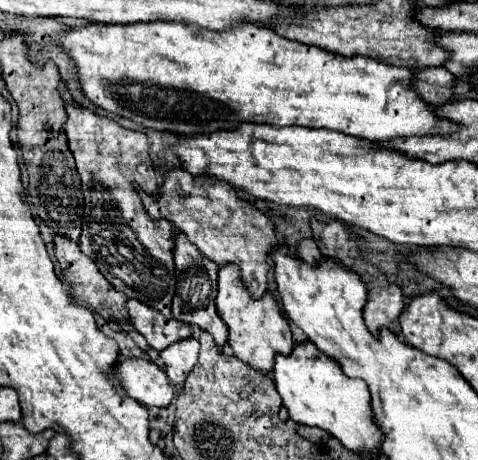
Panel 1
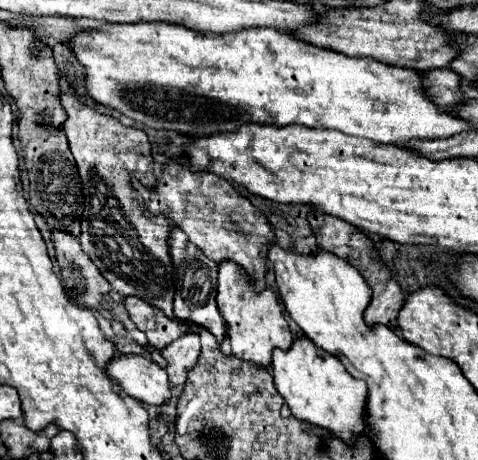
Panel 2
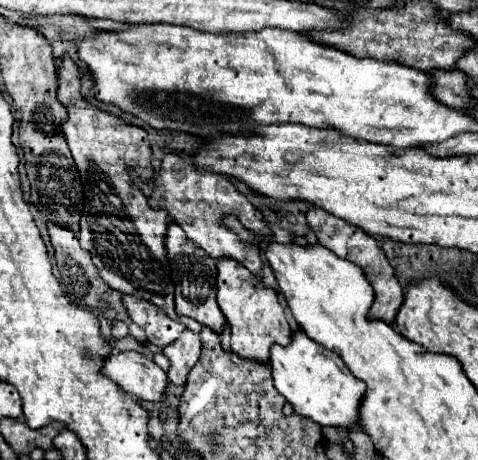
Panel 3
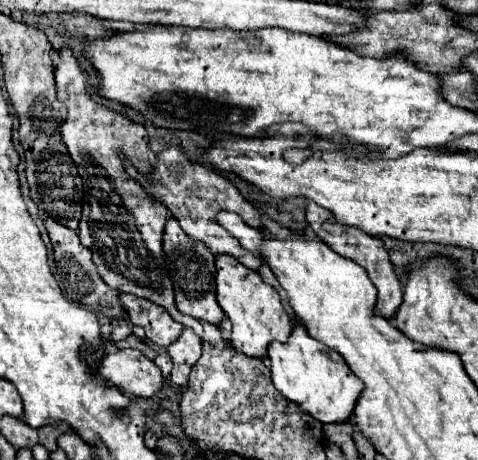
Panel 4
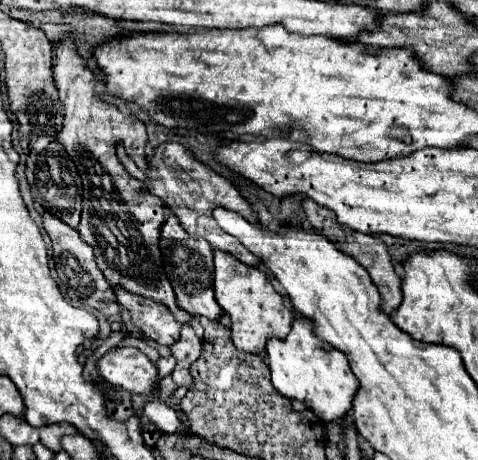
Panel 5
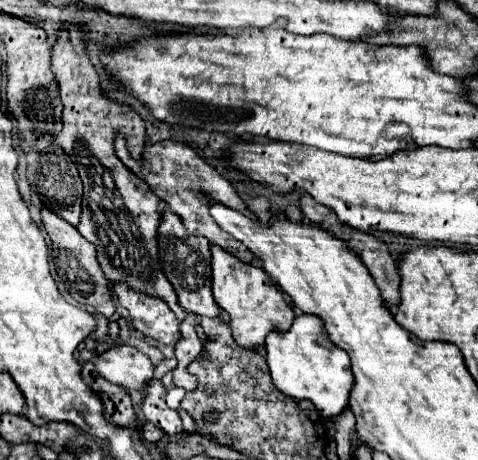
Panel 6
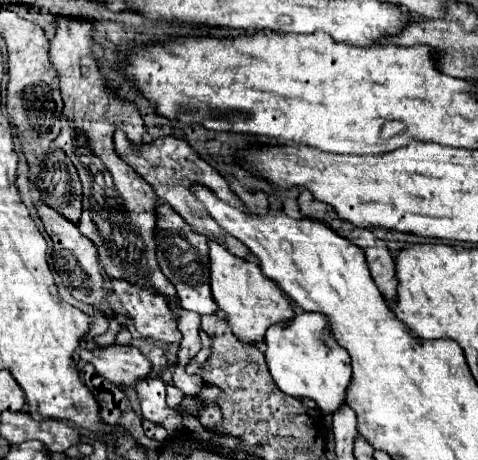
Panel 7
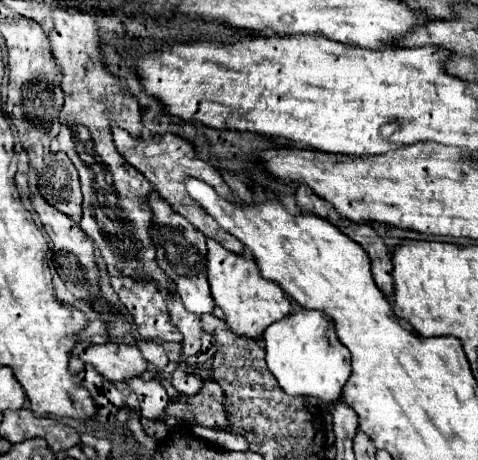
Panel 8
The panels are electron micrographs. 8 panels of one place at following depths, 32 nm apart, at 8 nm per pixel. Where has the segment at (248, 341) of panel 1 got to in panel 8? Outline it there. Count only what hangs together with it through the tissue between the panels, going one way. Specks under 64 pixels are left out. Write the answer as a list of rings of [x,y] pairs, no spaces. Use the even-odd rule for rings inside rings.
[[[206,240],[208,246],[208,282],[212,290],[214,302],[224,310],[226,322],[232,328],[232,332],[248,338],[260,338],[262,332],[276,320],[288,316],[292,312],[292,302],[284,294],[284,290],[270,280],[264,280],[256,268],[256,262],[252,258],[246,258],[242,254],[234,254],[220,246],[216,240]]]

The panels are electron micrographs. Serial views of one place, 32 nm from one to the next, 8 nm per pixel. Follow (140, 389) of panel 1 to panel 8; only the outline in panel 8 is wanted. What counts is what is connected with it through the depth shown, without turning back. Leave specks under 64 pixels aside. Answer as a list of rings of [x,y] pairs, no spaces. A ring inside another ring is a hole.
[[[106,342],[106,344],[90,344],[80,358],[92,364],[104,378],[116,382],[126,382],[134,376],[146,372],[148,362],[140,354],[138,346]]]

